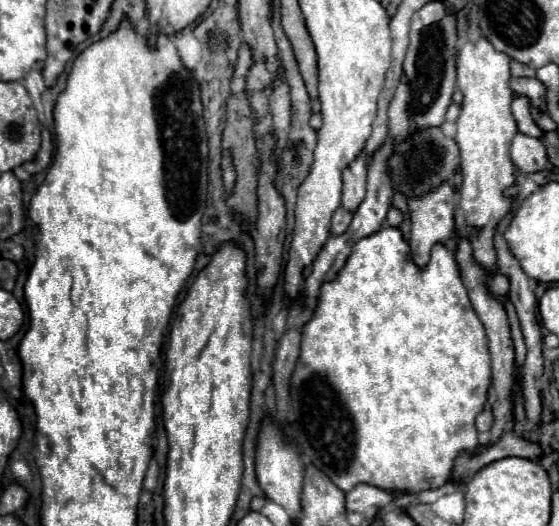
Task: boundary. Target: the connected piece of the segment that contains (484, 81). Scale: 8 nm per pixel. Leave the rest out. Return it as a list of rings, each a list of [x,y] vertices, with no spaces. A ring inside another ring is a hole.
[[[481,36],[477,42],[465,42],[457,54],[457,88],[463,92],[463,104],[461,104],[461,114],[457,118],[457,134],[455,134],[455,142],[461,152],[461,170],[463,170],[459,206],[467,214],[465,222],[477,228],[477,236],[471,240],[473,250],[475,250],[475,258],[485,268],[485,272],[489,276],[489,288],[491,288],[491,292],[495,292],[495,296],[499,296],[499,300],[501,300],[501,296],[507,294],[507,276],[503,276],[495,264],[493,232],[495,232],[495,226],[499,224],[499,220],[511,210],[511,202],[513,202],[511,198],[507,198],[503,194],[503,190],[515,182],[515,178],[513,178],[515,166],[513,166],[509,148],[511,148],[513,136],[517,134],[517,124],[511,114],[513,92],[509,88],[509,78],[511,78],[509,62],[511,62],[511,58],[505,52],[497,52],[485,36]]]

